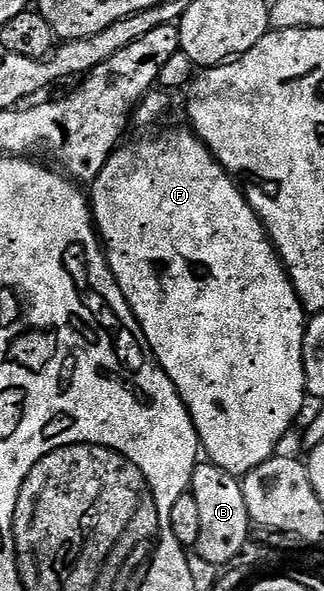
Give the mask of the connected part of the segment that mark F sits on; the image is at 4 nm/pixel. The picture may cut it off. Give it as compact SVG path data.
M191 128L168 129L157 137L148 137L145 141L136 141L133 145L124 143L110 155L106 167L90 185L90 204L94 224L106 246L108 266L112 268L118 287L122 287L122 295L126 295L126 303L130 303L130 311L138 319L142 331L146 335L146 343L150 343L152 354L166 371L170 383L178 391L182 403L188 409L190 419L196 428L203 456L213 465L222 467L222 471L230 471L238 478L254 471L271 457L277 456L280 440L292 429L296 416L304 409L306 398L306 375L304 374L304 330L306 328L306 310L300 302L296 288L276 253L276 249L268 239L260 216L252 210L245 190L240 189L231 173L218 164L216 156L200 142Z

